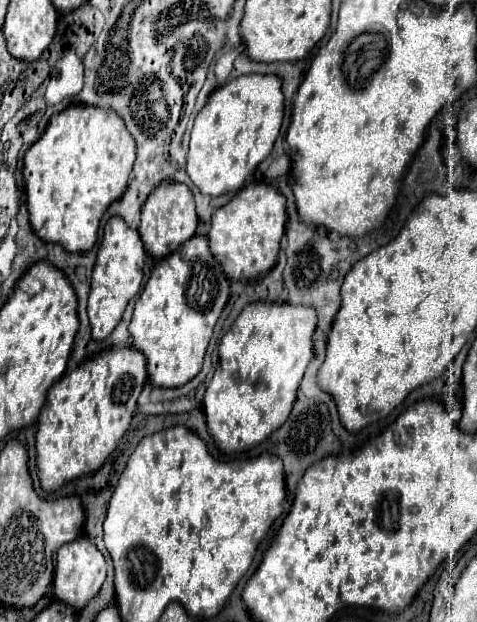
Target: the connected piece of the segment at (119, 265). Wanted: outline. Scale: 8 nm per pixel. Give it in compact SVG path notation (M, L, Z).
M119 215L111 217L105 225L103 243L101 243L101 249L97 253L97 261L93 267L93 281L91 281L91 293L89 293L89 305L87 305L93 339L101 341L117 327L129 299L135 297L141 287L145 257L147 253L145 253L145 247L137 229L127 227L125 219Z

